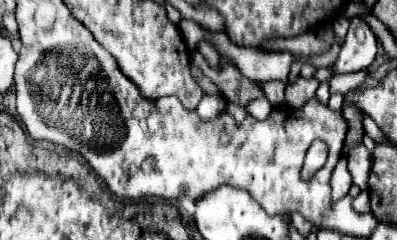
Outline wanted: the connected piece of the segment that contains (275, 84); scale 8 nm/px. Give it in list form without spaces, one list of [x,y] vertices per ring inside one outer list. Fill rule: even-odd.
[[[272,81],[272,83],[262,83],[262,91],[264,95],[272,101],[272,103],[282,103],[284,95],[286,95],[286,81]]]

